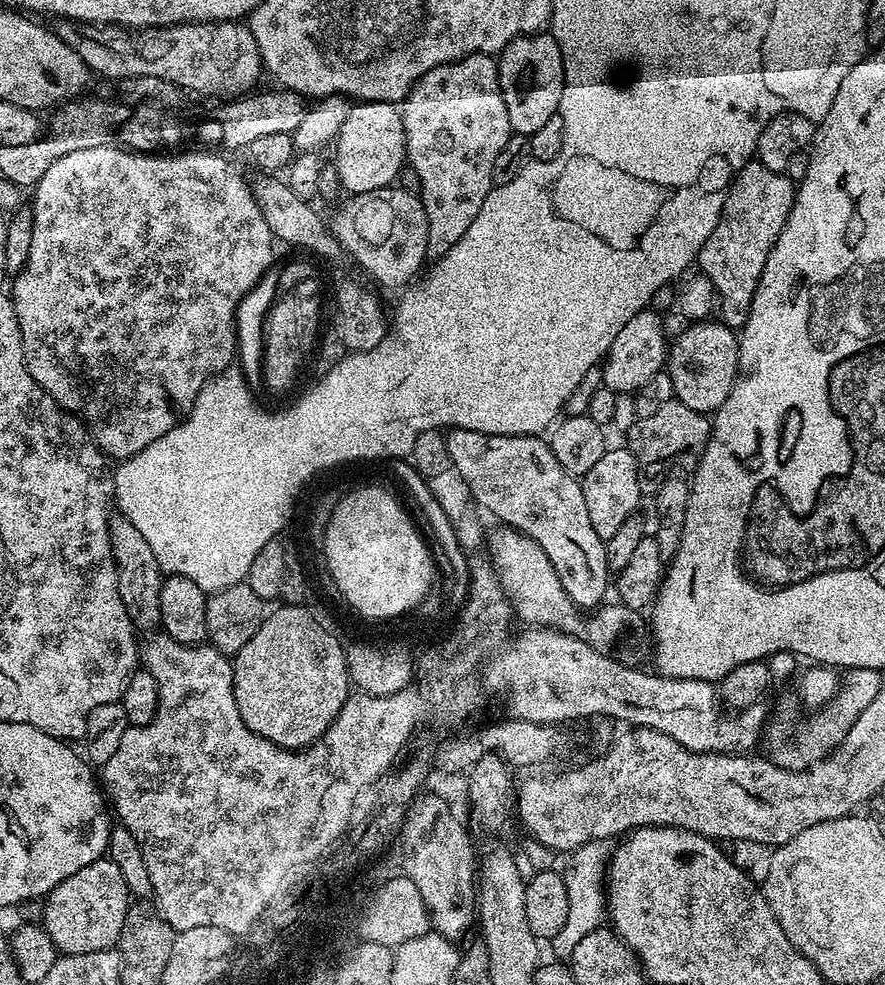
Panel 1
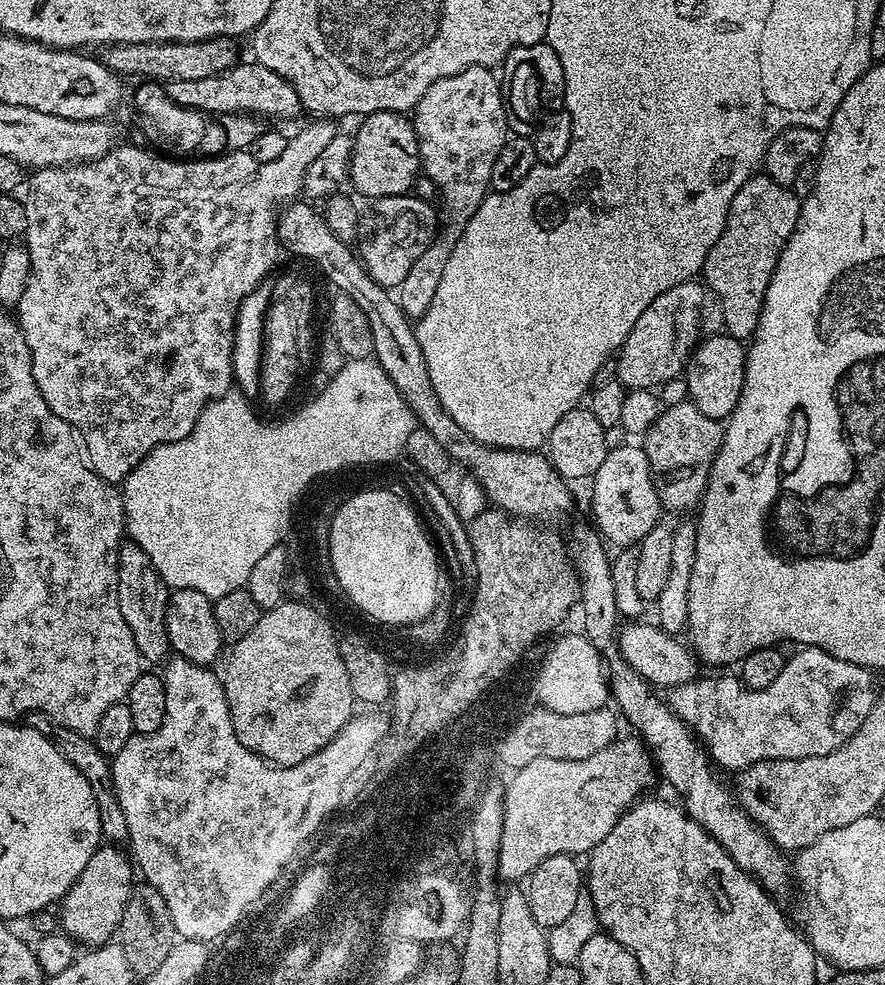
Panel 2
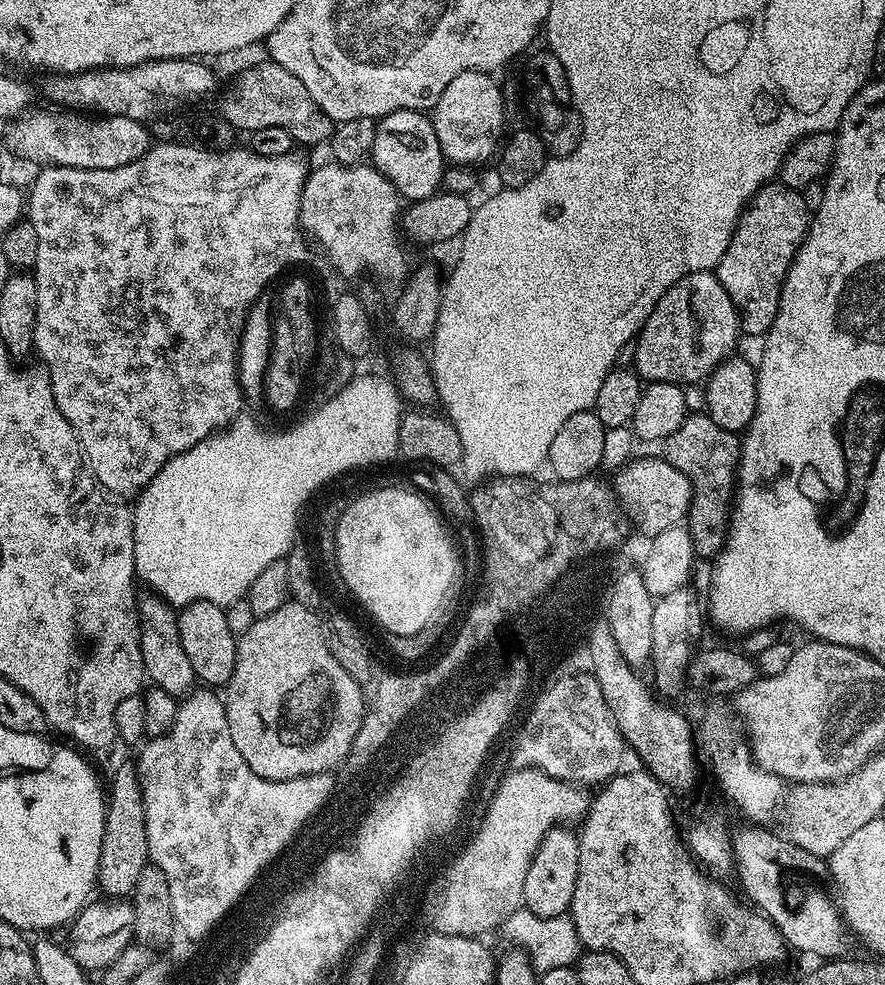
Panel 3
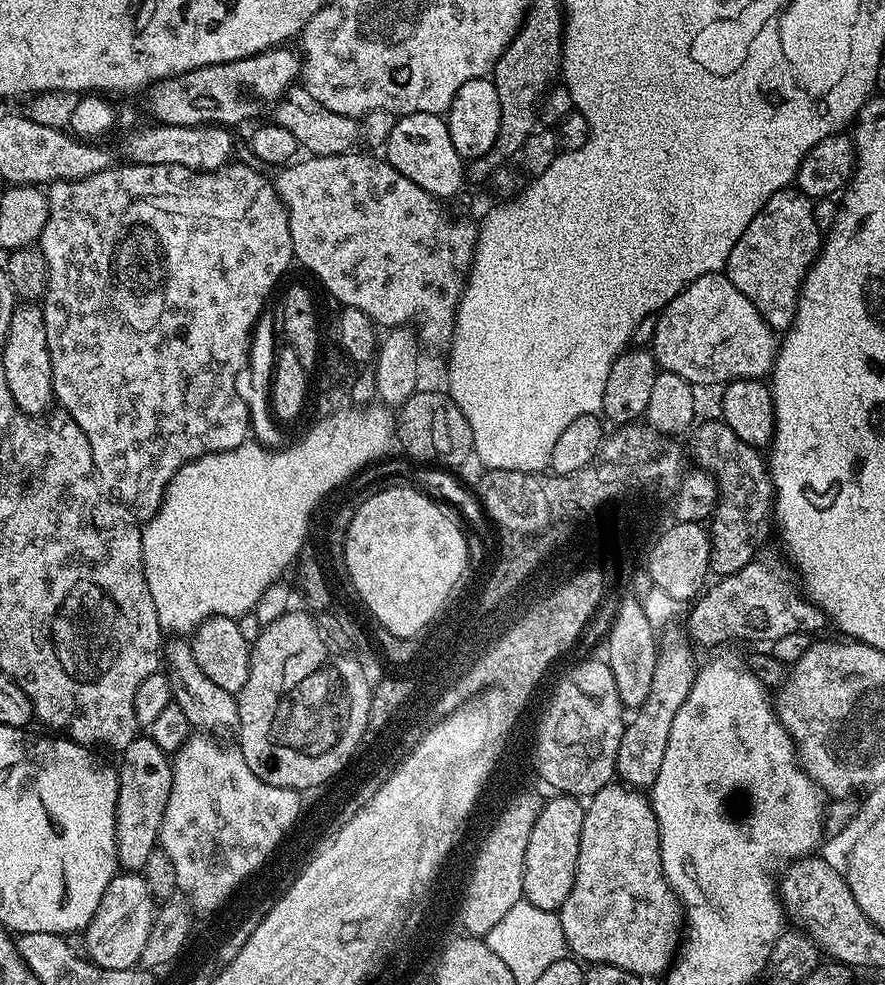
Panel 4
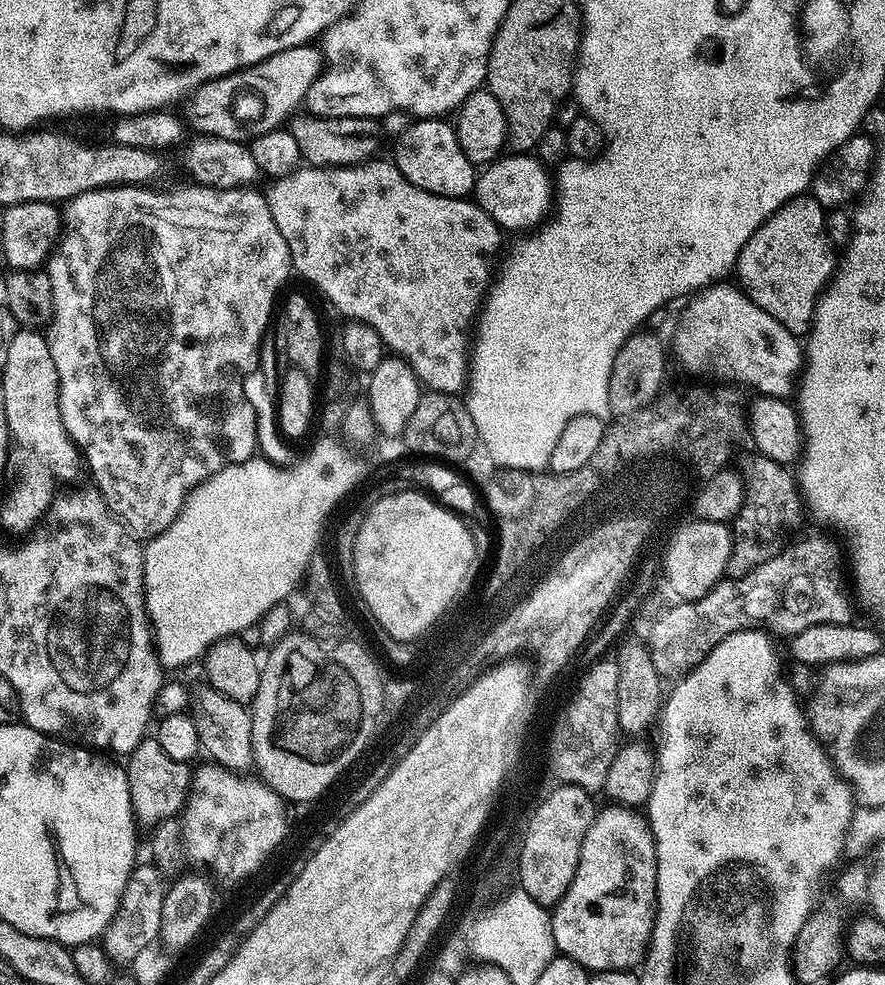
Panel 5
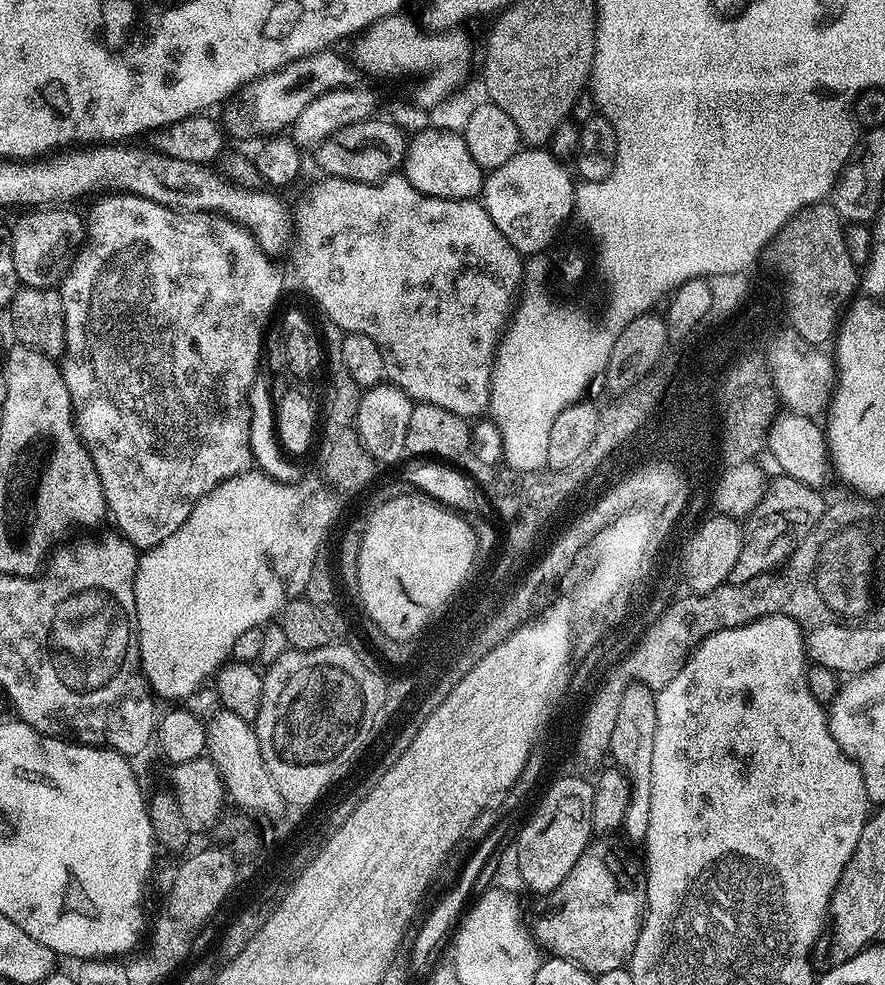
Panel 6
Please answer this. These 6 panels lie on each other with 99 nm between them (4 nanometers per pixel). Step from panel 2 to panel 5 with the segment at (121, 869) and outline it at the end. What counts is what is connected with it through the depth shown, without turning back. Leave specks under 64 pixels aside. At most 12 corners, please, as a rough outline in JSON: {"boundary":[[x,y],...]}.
{"boundary":[[155,738],[127,753],[130,802],[148,826],[175,817],[193,769]]}

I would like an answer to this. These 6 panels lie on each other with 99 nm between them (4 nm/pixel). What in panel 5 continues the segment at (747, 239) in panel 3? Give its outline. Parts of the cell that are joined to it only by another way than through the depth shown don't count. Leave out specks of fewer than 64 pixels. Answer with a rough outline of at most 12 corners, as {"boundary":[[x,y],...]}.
{"boundary":[[795,196],[750,234],[739,287],[798,338],[838,267]]}

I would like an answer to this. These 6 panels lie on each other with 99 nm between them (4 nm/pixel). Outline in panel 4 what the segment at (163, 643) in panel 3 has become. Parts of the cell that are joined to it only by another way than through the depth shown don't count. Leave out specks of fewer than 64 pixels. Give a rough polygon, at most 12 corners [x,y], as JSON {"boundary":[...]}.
{"boundary":[[187,639],[162,664],[189,725],[209,734],[239,725],[236,696],[218,690]]}

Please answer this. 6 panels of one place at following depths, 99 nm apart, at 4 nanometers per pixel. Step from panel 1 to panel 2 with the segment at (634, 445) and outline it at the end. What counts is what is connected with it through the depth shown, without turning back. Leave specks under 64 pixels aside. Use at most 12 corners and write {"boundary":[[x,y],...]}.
{"boundary":[[665,407],[642,447],[665,509],[699,509],[725,425]]}

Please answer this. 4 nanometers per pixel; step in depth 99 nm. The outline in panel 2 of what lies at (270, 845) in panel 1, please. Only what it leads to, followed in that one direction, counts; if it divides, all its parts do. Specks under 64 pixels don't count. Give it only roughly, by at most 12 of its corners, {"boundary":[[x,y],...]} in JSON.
{"boundary":[[175,654],[110,760],[139,875],[188,936],[237,920],[364,782],[383,720],[299,768]]}

